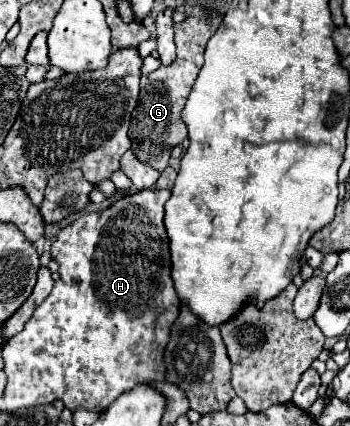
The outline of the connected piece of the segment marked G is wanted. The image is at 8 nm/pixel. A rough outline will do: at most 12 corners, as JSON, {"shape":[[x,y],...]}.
{"shape":[[220,18],[174,24],[176,60],[140,78],[128,138],[158,172]]}

